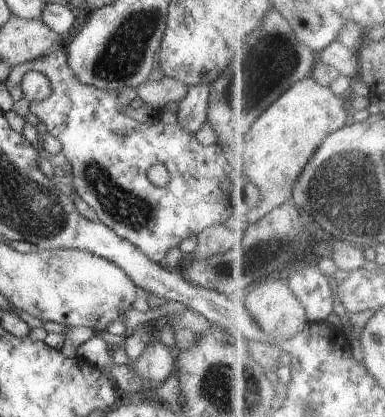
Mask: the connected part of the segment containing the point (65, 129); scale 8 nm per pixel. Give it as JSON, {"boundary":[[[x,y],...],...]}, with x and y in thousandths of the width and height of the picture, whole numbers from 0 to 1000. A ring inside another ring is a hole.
{"boundary":[[[156,110],[109,139],[29,161],[13,204],[42,245],[65,235],[55,197],[73,170],[99,170],[132,197],[130,230],[106,242],[83,242],[75,269],[96,278],[161,348],[158,369],[174,379],[171,396],[184,403],[184,441],[195,465],[234,499],[244,499],[257,518],[255,532],[356,590],[392,626],[423,633],[436,600],[462,595],[478,571],[512,564],[551,540],[605,537],[613,518],[644,499],[655,456],[634,391],[618,398],[571,348],[553,336],[496,324],[462,295],[426,297],[416,283],[400,297],[364,295],[317,269],[317,259],[338,254],[356,230],[356,209],[273,218],[216,204],[190,180],[174,151],[171,122]],[[400,393],[426,393],[436,405],[442,434],[426,448],[400,444],[379,424],[379,410]]]}

